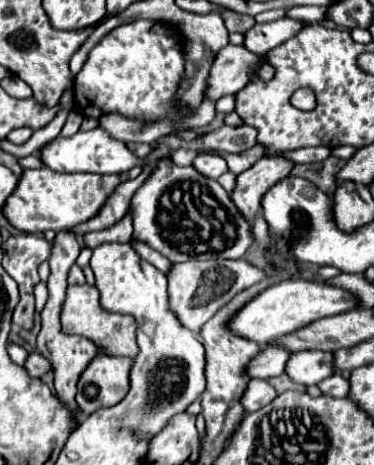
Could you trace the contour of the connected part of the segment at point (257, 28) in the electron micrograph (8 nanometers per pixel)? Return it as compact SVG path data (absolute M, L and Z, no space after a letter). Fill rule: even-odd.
M281 18L277 22L269 22L269 24L255 24L245 34L243 46L249 48L249 52L255 52L255 54L263 56L271 48L275 48L281 42L295 36L301 28L303 28L303 22L291 20L291 18Z

